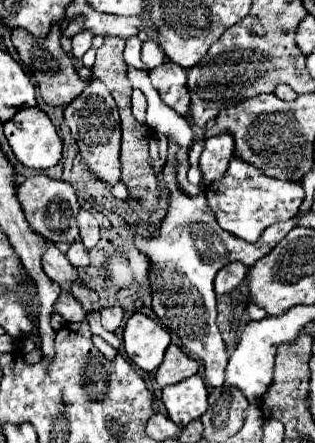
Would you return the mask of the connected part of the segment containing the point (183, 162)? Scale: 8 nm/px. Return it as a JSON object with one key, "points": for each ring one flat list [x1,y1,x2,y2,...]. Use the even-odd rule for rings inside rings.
{"points":[[177,150,175,154,175,166,177,166,177,184,181,186,181,192,189,196,197,196,201,192,201,186,193,186,187,180,187,170,189,170,189,150]]}

